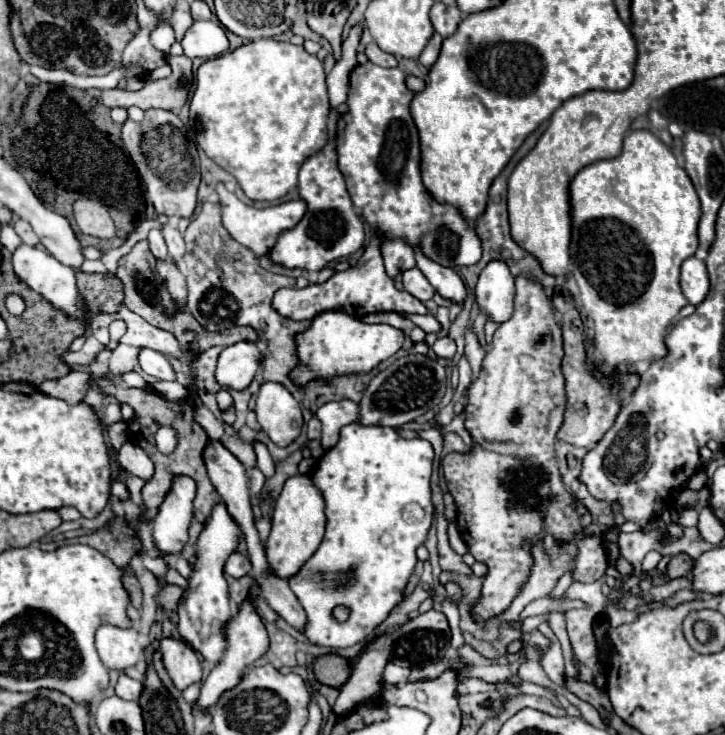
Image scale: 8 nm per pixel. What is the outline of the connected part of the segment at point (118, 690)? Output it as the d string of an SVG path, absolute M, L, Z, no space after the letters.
M121 674L117 684L115 684L115 694L123 700L137 700L141 690L143 690L143 684L139 680L133 680L133 678L125 676L125 674Z

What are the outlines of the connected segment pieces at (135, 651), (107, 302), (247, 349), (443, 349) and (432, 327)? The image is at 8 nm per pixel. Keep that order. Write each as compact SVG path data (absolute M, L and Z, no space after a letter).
M101 624L97 628L95 646L105 668L119 672L133 666L143 654L143 646L137 630L119 628L113 624Z
M77 272L77 288L91 314L115 314L123 304L123 284L113 274Z
M239 342L227 346L217 360L215 380L229 390L245 390L259 368L261 352L253 342Z
M443 336L443 338L439 338L439 340L431 346L431 350L437 354L437 358L451 360L451 358L455 356L455 342L453 342L451 338Z
M399 312L399 314L403 318L409 318L413 324L417 324L425 332L439 332L441 330L441 324L431 314L419 314L419 316L411 316L411 314L405 314L405 312Z

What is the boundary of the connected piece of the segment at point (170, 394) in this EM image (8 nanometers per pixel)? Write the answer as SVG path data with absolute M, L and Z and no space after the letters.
M155 382L149 388L153 388L159 396L173 400L173 402L183 402L187 398L187 388L181 386L179 382Z

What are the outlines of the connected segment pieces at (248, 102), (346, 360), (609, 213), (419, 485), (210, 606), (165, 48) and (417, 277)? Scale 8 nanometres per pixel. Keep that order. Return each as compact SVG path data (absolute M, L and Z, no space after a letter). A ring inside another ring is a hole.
M273 38L253 40L249 44L235 48L233 52L225 52L213 60L203 62L197 68L197 88L195 88L195 94L189 104L189 122L195 130L195 140L203 148L203 152L219 168L227 170L239 182L239 186L251 200L267 200L267 202L283 198L297 184L297 172L299 172L301 164L307 160L307 156L319 152L327 144L327 114L329 114L329 98L327 98L327 84L325 84L325 72L323 72L321 60L317 56L305 52L303 46L293 46L291 42L277 42Z
M330 310L318 314L311 320L307 332L297 336L297 356L299 366L291 372L291 378L297 384L307 384L311 380L327 380L331 376L351 374L351 372L369 372L379 362L393 356L403 346L405 334L389 324L365 324L345 312Z
M633 130L623 140L623 152L617 158L611 160L599 160L583 170L573 178L571 182L571 214L573 214L573 238L571 238L571 276L575 278L579 292L581 292L581 304L587 314L587 318L593 322L593 346L601 354L601 360L597 364L597 370L601 376L609 376L611 370L629 370L635 362L641 360L659 360L667 354L665 346L665 332L671 324L671 320L679 314L679 310L687 304L687 298L681 292L679 286L679 268L683 260L691 258L699 246L697 242L697 224L701 216L701 204L697 198L697 192L687 176L687 172L677 164L673 152L649 130Z
M349 424L341 430L339 442L323 454L313 480L325 498L327 530L311 560L307 560L307 564L289 578L289 586L307 614L303 632L311 644L329 648L353 646L381 624L403 598L403 588L417 564L415 550L425 542L433 520L429 486L431 464L433 448L427 440L405 440L393 428L381 426ZM337 606L345 606L349 610L349 618L345 622L333 618L333 610Z
M217 504L197 540L197 548L201 554L197 558L195 572L189 578L189 586L183 592L181 602L179 602L177 630L181 638L211 664L217 664L223 658L223 652L227 650L225 628L233 614L231 614L231 604L229 604L229 594L227 594L227 582L223 576L223 566L225 566L227 556L235 552L239 536L241 536L241 530L235 524L235 520L229 516L225 504Z
M159 24L153 32L151 32L151 42L155 48L159 48L163 54L169 54L169 48L171 44L175 42L175 34L173 34L173 28L169 24Z
M411 268L411 270L403 272L403 286L417 300L429 300L435 294L433 286L429 284L429 280L423 276L423 272L419 268Z

